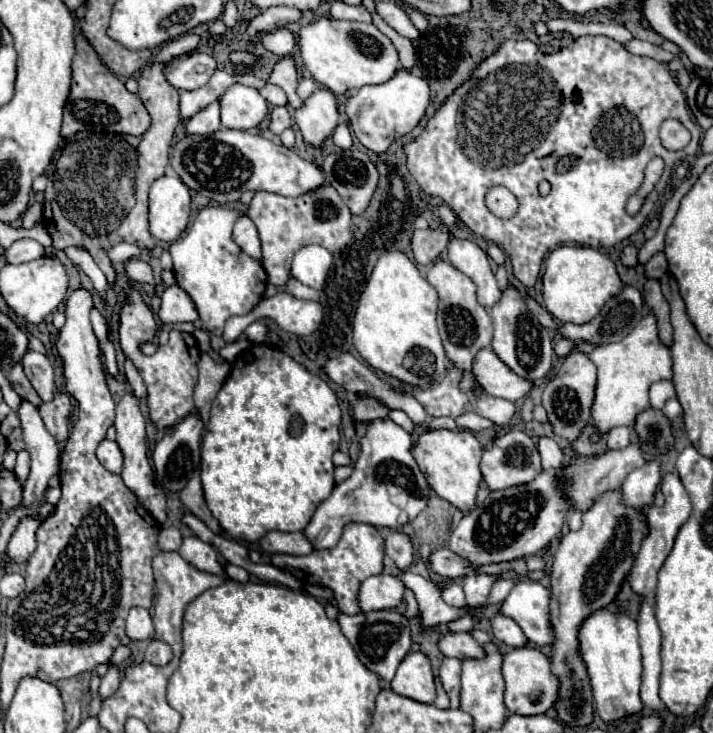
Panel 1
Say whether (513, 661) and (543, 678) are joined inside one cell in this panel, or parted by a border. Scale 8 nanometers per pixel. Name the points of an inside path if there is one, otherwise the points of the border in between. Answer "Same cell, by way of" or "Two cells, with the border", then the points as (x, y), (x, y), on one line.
Same cell, by way of (529, 666)

